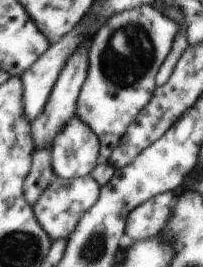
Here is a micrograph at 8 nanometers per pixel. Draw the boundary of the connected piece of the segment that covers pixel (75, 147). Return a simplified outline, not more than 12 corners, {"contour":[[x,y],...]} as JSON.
{"contour":[[77,115],[49,148],[55,175],[91,175],[97,136]]}

